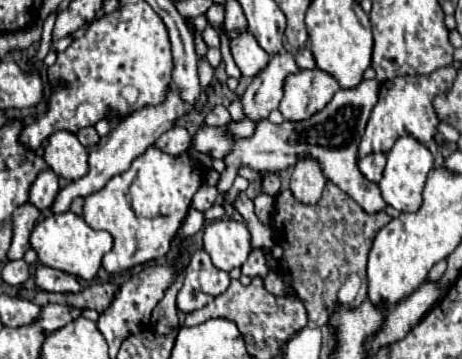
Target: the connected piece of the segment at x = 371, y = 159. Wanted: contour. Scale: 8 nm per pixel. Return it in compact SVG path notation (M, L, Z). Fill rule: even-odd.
M370 154L370 156L366 156L366 158L360 160L358 168L366 176L366 180L378 184L378 180L382 180L384 164L386 164L386 156L384 154Z

